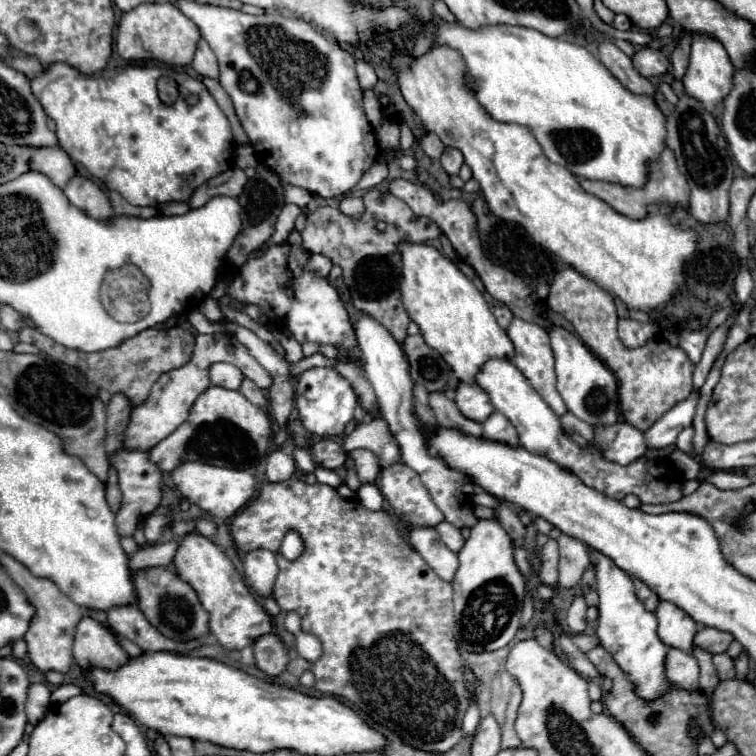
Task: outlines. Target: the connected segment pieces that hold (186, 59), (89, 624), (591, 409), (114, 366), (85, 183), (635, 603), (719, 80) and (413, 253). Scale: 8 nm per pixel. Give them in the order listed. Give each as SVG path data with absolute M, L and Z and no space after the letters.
M145 3L127 13L123 13L119 31L117 31L117 53L127 61L145 61L155 59L167 65L185 67L195 55L201 33L197 25L185 17L171 3Z
M87 615L77 625L73 657L83 671L115 671L129 661L129 655L121 649L117 639L101 623Z
M553 325L547 329L551 339L551 349L555 355L555 373L557 373L557 391L561 393L569 413L579 417L589 425L613 425L619 421L619 403L617 403L617 381L613 373L567 329Z
M23 327L19 331L19 339L23 343L31 343L31 345L39 347L39 351L43 355L47 355L51 361L61 361L61 363L67 363L67 365L79 369L97 389L107 389L113 395L123 393L131 401L131 407L141 405L149 397L151 385L163 373L183 367L191 359L191 353L195 347L195 335L183 327L145 329L139 335L123 341L119 347L99 351L99 353L81 353L81 351L67 349L67 347L55 343L53 339L49 339L47 335L43 335L35 327Z
M75 175L63 187L63 193L75 207L79 207L81 211L85 211L95 219L109 219L115 215L109 197L101 191L101 187L97 187L93 181L89 181L83 175Z
M589 549L589 557L595 567L595 591L599 593L597 635L601 639L601 645L613 655L619 667L627 671L637 695L653 701L669 687L669 681L665 677L665 655L669 647L657 637L657 619L635 597L633 581L623 569L619 569L609 557L603 557L599 551Z
M695 35L693 37L693 45L691 45L691 59L689 59L689 73L685 73L683 77L683 85L685 85L685 93L689 97L695 97L715 119L721 119L723 115L723 99L727 97L727 93L731 93L731 85L733 85L733 65L729 61L729 55L725 51L725 47L709 37L709 35Z
M401 243L399 255L403 261L401 267L401 301L407 309L407 315L411 321L419 325L419 331L427 345L431 345L435 351L441 353L441 357L447 361L447 365L453 369L455 377L463 383L475 383L475 375L479 373L481 365L487 359L511 359L511 341L507 333L497 325L489 303L485 297L477 291L477 287L457 269L457 265L447 259L439 249L427 245L427 243Z

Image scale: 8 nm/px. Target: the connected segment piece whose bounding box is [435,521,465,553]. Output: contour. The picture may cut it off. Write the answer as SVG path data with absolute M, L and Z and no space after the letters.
M443 521L443 523L439 523L435 529L439 531L441 541L443 541L443 543L453 551L453 553L459 553L459 549L465 545L465 539L463 539L461 531L459 531L457 527L453 527L451 523Z

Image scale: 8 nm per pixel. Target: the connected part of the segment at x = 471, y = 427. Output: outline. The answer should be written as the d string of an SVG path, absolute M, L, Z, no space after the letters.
M429 393L429 405L437 417L437 423L443 425L443 427L455 427L455 429L461 429L469 435L475 435L475 437L481 437L481 425L477 421L471 421L467 417L463 417L455 405L455 401L447 399L443 393Z

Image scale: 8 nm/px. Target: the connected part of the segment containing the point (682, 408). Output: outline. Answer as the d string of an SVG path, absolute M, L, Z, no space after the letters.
M693 391L685 401L677 403L671 411L667 411L663 417L659 417L647 431L647 447L649 449L665 449L675 445L677 435L693 423L695 415L695 403L697 403L699 391Z

